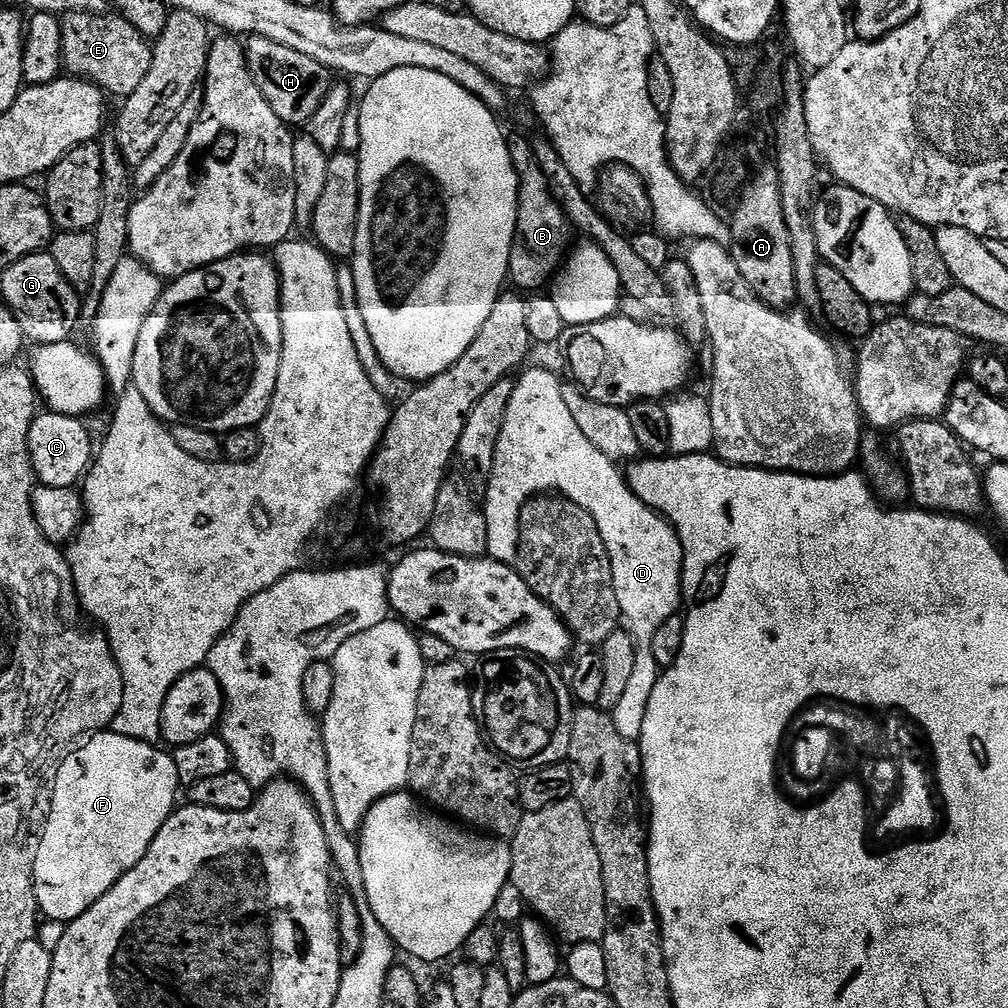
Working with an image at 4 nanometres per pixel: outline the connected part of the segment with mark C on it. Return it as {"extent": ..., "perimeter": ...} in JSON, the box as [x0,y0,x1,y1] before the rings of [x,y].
{"extent":[28,410,94,488],"perimeter":[[[51,410],[37,415],[30,426],[28,453],[35,479],[46,486],[70,488],[81,483],[94,459],[94,440],[83,419],[63,416]]]}

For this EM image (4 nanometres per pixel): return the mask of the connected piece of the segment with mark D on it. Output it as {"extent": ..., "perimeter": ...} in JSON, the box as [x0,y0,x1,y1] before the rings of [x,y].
{"extent":[482,368,684,742],"perimeter":[[[532,368],[516,380],[498,438],[492,478],[486,484],[488,501],[482,504],[488,520],[488,556],[499,564],[511,565],[515,561],[520,541],[520,511],[534,496],[559,494],[594,518],[610,558],[620,624],[636,644],[634,674],[618,706],[610,709],[610,715],[618,734],[636,742],[642,734],[642,722],[646,722],[650,694],[654,694],[656,681],[662,675],[652,657],[650,642],[654,630],[666,618],[677,615],[682,604],[680,573],[684,549],[667,519],[643,504],[629,488],[625,473],[621,469],[619,472],[614,461],[578,430],[566,407],[566,398],[562,398],[564,387],[554,373],[544,368]]]}

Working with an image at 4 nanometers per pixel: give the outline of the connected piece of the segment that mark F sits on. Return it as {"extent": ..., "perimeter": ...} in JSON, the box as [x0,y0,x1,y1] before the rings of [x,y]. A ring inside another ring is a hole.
{"extent":[32,730,182,920],"perimeter":[[[101,730],[60,761],[59,775],[68,780],[52,782],[48,819],[32,867],[36,907],[47,919],[76,920],[146,854],[177,807],[176,791],[182,788],[178,766],[163,750],[114,730]]]}

